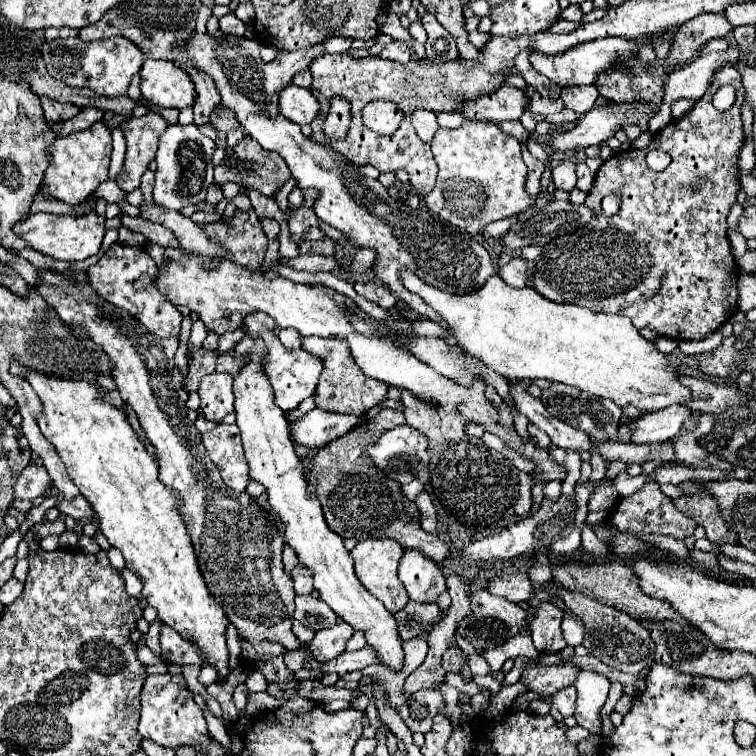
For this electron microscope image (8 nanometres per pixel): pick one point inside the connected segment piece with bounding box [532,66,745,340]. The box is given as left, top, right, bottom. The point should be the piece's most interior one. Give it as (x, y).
(664, 260)

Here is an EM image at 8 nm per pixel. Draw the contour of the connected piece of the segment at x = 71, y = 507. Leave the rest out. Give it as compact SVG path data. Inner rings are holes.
M76 496L74 500L66 500L66 506L60 504L58 506L62 512L66 512L66 516L72 516L74 520L80 520L82 516L90 516L92 508L88 504L88 500L84 496Z

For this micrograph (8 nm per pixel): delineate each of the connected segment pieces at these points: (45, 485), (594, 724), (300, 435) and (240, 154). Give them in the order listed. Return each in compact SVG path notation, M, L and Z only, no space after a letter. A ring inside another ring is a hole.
M26 466L18 476L18 482L14 484L14 500L32 500L36 496L42 496L50 488L50 484L52 480L44 466Z
M582 670L574 682L578 690L578 700L576 700L576 714L574 718L578 720L580 726L588 728L590 732L600 732L600 718L598 712L606 702L610 682L608 678L596 674L596 672L586 672Z
M314 408L306 412L298 422L290 424L290 436L304 446L322 448L328 442L356 428L358 422L360 418L356 416L346 416L340 412L326 412L326 410Z
M244 136L232 148L232 154L226 162L220 162L218 166L214 166L214 184L224 186L228 182L236 182L240 188L252 188L264 196L274 196L274 192L278 188L282 188L290 178L292 176L290 176L286 162L276 152L268 152L260 144L254 144L254 140L250 140L250 136Z

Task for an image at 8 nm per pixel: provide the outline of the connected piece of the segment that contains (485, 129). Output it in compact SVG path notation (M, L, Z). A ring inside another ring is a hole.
M466 122L456 130L444 130L440 128L432 140L432 154L438 162L438 182L434 190L424 198L426 206L436 212L446 222L458 226L460 230L466 230L472 236L482 236L484 228L490 222L514 216L524 212L528 206L534 204L534 198L530 198L524 190L526 180L526 166L520 156L520 142L508 134L504 134L496 124L486 122Z

